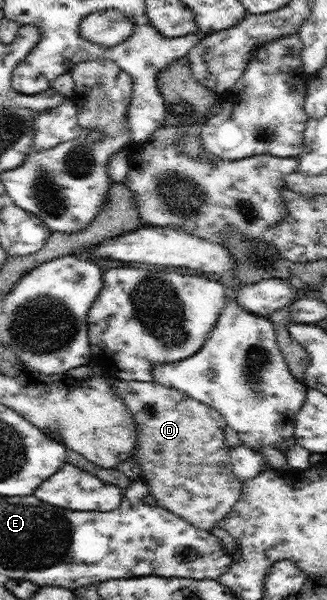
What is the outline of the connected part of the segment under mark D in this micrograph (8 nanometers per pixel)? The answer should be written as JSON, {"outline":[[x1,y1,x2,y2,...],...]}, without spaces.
{"outline":[[117,380,114,383,114,388,118,396,125,402,129,413,132,415,132,419,135,421,135,432,137,432,135,453,139,454,137,455,137,460,141,460,140,479,147,482,147,486,149,487,148,493,155,498,156,505,183,518,185,521,191,523,191,525,197,527,197,529,213,530,218,526,218,523,223,521,223,518,230,513,233,506,239,501,239,498,241,498,243,490,243,482,234,474,233,466,231,466,230,447,227,445,225,431,223,431,227,426,225,418,216,409,213,409,213,407,208,406,206,403,201,403,185,395,182,391,173,389,173,387,167,387,162,383]]}

